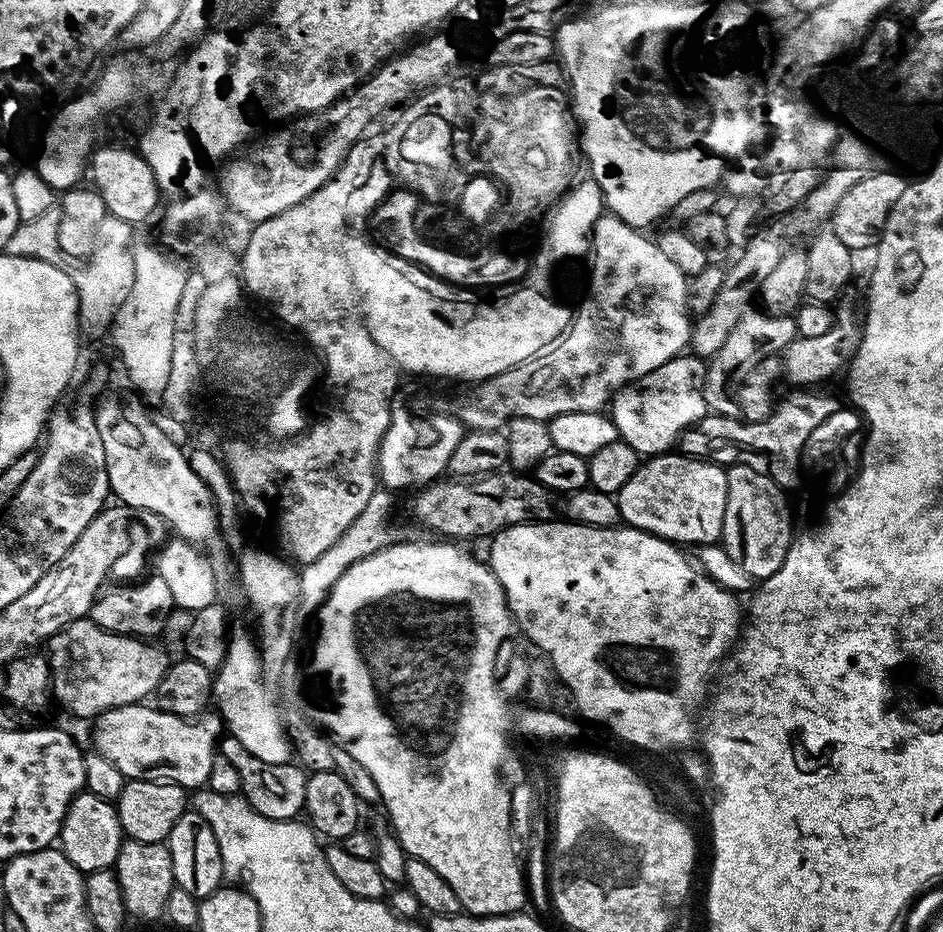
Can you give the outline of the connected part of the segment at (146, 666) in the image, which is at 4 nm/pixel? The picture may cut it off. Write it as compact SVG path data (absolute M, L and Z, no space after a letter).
M90 618L76 620L70 627L59 632L57 636L52 637L50 641L50 647L52 647L52 652L50 651L50 662L53 666L54 692L57 692L57 694L60 695L62 703L69 704L78 715L89 716L89 718L95 718L102 712L108 712L111 708L121 708L127 704L139 704L147 701L149 699L148 695L150 695L155 688L157 691L157 689L163 685L165 677L168 675L170 669L170 659L168 660L167 654L164 653L162 649L155 648L152 644L155 643L145 642L143 639L133 638L131 636L119 636L113 632L102 630Z

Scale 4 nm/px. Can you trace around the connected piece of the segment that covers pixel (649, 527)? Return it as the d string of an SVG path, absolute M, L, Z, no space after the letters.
M665 454L645 459L630 478L630 482L626 482L626 486L622 486L618 494L621 521L627 527L660 536L677 546L685 546L684 544L707 546L717 543L722 534L722 522L726 514L727 481L727 471L723 467L720 469L718 465L711 464L708 458Z

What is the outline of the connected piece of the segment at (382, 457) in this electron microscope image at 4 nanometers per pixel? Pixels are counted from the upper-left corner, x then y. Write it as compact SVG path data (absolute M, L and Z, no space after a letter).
M420 396L409 412L393 411L392 421L376 449L376 475L385 489L412 488L419 490L439 480L448 469L454 446L464 437L466 425L444 400L436 396Z

